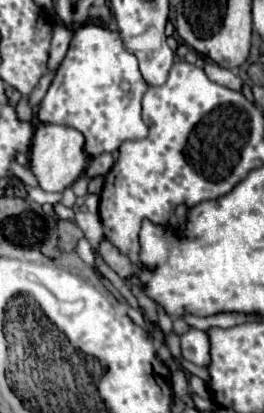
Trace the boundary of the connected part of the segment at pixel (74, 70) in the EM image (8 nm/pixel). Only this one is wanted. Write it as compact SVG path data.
M86 22L74 30L70 48L40 102L38 120L82 132L86 138L84 156L96 158L102 152L114 152L124 140L142 140L148 136L148 126L140 116L140 100L146 90L148 84L140 74L138 60L124 48L120 32Z

